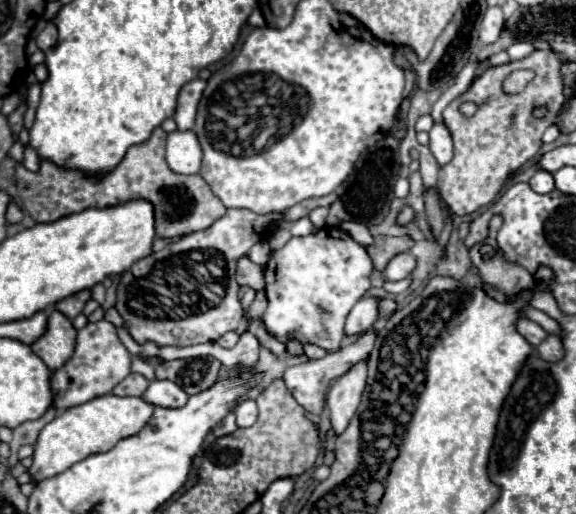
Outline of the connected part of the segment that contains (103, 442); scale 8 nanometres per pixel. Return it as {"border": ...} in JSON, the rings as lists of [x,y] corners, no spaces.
{"border":[[[105,394],[97,396],[85,404],[67,408],[65,412],[57,414],[39,434],[33,454],[33,466],[29,468],[33,482],[41,482],[45,478],[51,478],[59,472],[65,472],[75,462],[85,460],[91,454],[107,452],[111,450],[119,440],[137,434],[147,420],[153,414],[153,408],[143,398],[127,398],[127,396],[115,396]]]}

